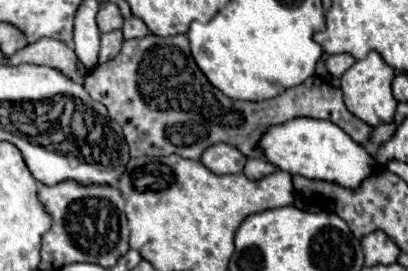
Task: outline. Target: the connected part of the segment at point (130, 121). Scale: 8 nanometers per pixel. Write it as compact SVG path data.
M147 34L145 38L125 40L121 52L117 54L117 58L109 60L105 64L99 64L93 72L87 74L85 90L91 94L93 100L101 102L109 110L109 116L123 128L123 134L125 134L125 140L127 140L127 144L131 148L133 158L137 158L137 156L179 154L181 158L199 160L201 154L209 146L219 144L219 142L235 146L247 158L261 158L263 156L263 150L259 146L261 136L271 126L285 124L285 122L289 122L293 118L329 120L329 122L337 124L341 130L345 130L355 142L359 142L363 146L371 144L373 126L369 126L363 120L359 120L357 116L353 116L343 104L341 88L323 82L319 76L311 76L303 84L285 90L281 96L271 98L271 100L263 100L263 102L239 102L239 100L235 102L235 100L227 98L221 90L217 90L205 78L205 74L195 64L195 60L191 56L191 50L189 50L189 40L187 40L185 34L167 36L167 38Z

